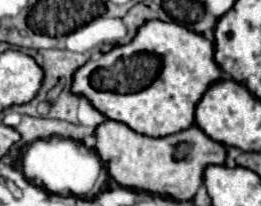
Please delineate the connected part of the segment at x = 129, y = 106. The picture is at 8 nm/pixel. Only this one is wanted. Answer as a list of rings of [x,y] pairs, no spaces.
[[[150,20],[138,30],[132,42],[124,46],[116,46],[114,50],[88,60],[74,74],[72,92],[86,96],[92,102],[92,106],[98,108],[102,114],[106,114],[110,120],[124,122],[138,134],[162,138],[196,124],[196,118],[194,118],[196,104],[200,102],[204,92],[220,78],[222,78],[222,70],[214,60],[214,44],[208,38],[192,30],[186,30],[184,26],[174,22]]]

